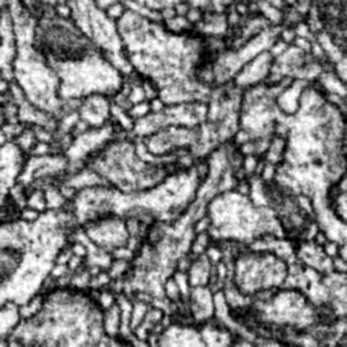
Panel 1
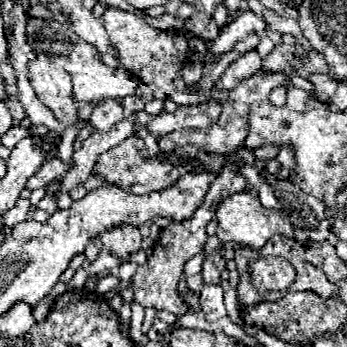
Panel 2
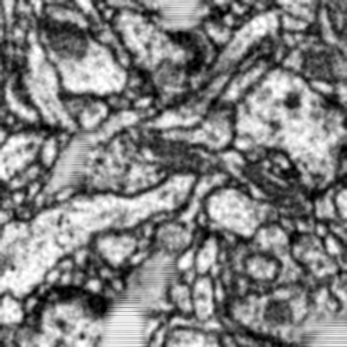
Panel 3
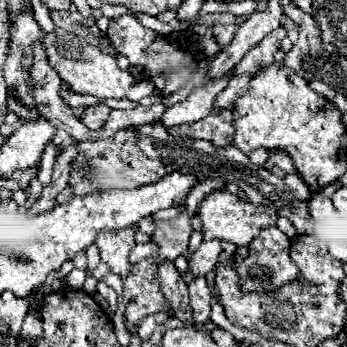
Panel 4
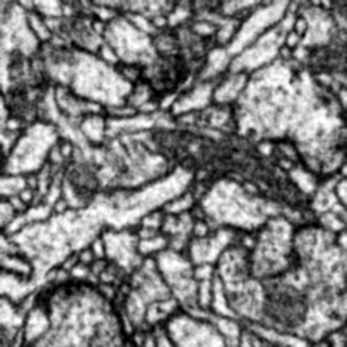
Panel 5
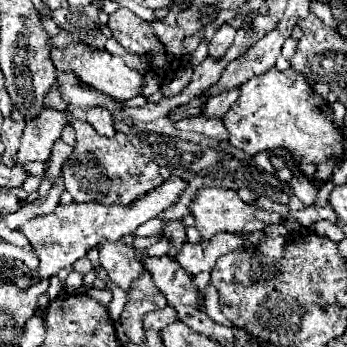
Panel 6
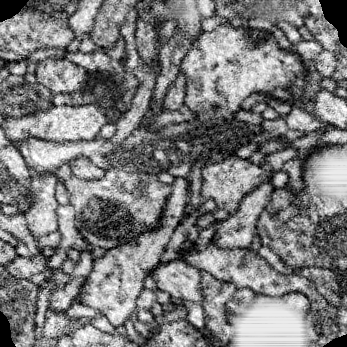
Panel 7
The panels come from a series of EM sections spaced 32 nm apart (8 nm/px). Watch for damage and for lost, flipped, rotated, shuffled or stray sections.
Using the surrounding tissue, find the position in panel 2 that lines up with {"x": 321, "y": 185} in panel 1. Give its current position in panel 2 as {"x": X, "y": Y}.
{"x": 332, "y": 187}

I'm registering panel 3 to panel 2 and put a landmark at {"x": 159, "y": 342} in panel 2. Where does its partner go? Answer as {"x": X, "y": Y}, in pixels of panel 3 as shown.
{"x": 152, "y": 343}

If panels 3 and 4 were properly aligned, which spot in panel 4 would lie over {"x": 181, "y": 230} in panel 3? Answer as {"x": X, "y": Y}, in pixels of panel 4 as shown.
{"x": 177, "y": 232}

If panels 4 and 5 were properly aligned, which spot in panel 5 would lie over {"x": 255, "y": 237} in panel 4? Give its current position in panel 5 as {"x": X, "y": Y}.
{"x": 261, "y": 227}

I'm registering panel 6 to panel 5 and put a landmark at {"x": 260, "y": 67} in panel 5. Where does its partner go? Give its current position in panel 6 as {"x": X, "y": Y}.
{"x": 255, "y": 76}

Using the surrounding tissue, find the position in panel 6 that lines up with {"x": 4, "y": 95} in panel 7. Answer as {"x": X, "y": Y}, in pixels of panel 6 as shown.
{"x": 72, "y": 17}

